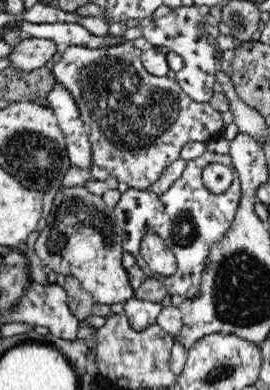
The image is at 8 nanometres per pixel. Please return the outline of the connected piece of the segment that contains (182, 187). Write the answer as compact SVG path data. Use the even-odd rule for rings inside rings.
M205 151L202 156L187 161L183 175L164 193L158 196L151 190L128 188L120 194L117 204L113 206L117 224L121 227L123 252L132 254L135 262L146 274L147 278L159 278L165 285L168 294L178 294L184 298L193 298L199 294L202 272L205 270L211 246L219 242L231 228L240 203L241 180L234 169L230 153L220 154ZM218 161L233 170L234 180L227 190L215 194L205 188L202 182L202 170L210 162ZM147 226L154 226L156 233L174 252L177 261L176 273L162 277L153 272L139 253L139 240Z

